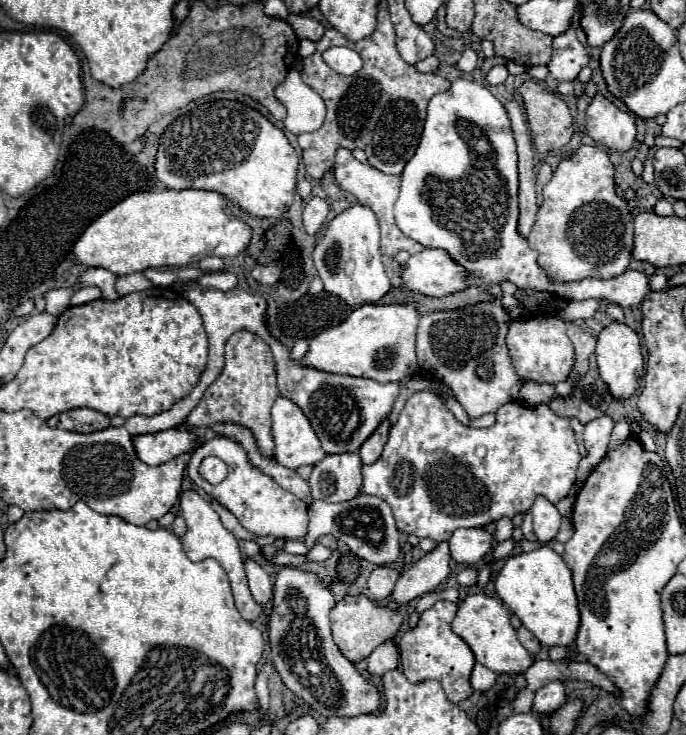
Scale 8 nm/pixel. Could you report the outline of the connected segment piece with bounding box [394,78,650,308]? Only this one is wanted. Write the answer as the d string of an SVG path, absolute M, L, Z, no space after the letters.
M458 78L452 82L448 92L436 94L430 100L422 140L416 154L410 158L402 172L402 186L394 214L398 228L406 236L426 248L444 248L458 264L470 272L472 278L482 278L486 284L500 284L510 280L518 288L554 292L566 300L596 298L604 302L616 302L622 308L638 306L650 292L646 274L638 270L626 270L624 274L610 280L584 278L570 284L552 282L548 278L548 274L536 264L538 254L530 250L526 238L518 234L518 156L508 112L486 86L466 78Z

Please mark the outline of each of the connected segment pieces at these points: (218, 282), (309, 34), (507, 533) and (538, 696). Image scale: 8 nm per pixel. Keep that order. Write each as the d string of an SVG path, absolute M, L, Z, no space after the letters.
M224 272L224 274L210 274L210 276L202 276L196 280L198 286L202 290L206 288L216 288L216 290L232 290L238 286L238 276Z
M290 14L288 18L286 18L286 22L294 28L294 32L296 32L296 36L300 38L300 40L304 40L304 38L308 38L308 40L320 40L320 36L324 34L324 24L322 22L318 22L318 20L314 20L314 18L306 18L306 16L298 16L298 14Z
M500 518L498 522L496 522L496 542L504 542L504 540L508 540L510 536L512 536L512 520L510 518Z
M554 680L550 684L546 684L544 688L540 688L534 694L534 702L532 702L532 712L540 714L540 716L548 716L552 712L556 712L564 702L564 684L562 680Z

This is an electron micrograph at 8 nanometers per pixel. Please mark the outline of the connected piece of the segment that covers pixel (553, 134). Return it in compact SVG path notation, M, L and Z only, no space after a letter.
M528 80L518 92L522 94L526 116L530 122L530 132L534 146L540 154L556 152L570 142L574 134L572 114L568 104L550 92L544 84Z

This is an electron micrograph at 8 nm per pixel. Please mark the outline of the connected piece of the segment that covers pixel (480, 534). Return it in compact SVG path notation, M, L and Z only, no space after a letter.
M458 528L448 544L452 560L460 564L476 564L492 550L494 536L486 528Z

